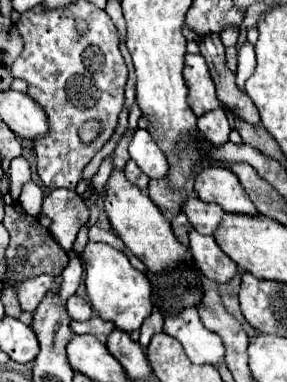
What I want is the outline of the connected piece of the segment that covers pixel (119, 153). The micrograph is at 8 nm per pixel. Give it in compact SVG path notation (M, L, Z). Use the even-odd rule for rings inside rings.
M126 129L124 137L120 139L118 147L114 149L114 167L116 167L116 169L124 169L124 165L126 165L126 163L128 163L128 159L130 159L130 155L128 155L128 141L130 141L132 133L134 133L134 131Z

